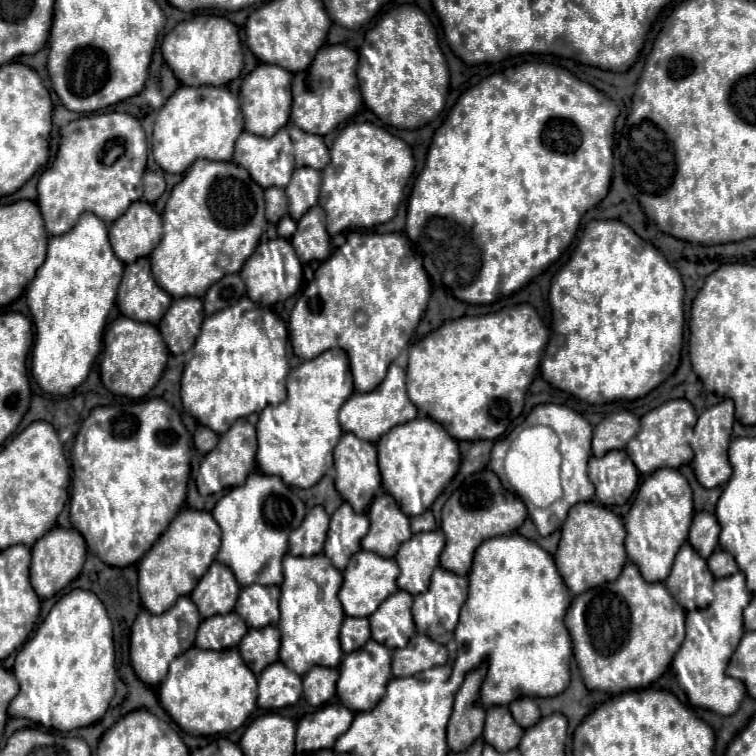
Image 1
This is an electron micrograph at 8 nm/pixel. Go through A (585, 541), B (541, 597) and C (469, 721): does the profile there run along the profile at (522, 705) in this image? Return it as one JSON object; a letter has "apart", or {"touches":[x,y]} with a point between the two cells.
{"A":"apart","B":{"touches":[521,697]},"C":"apart"}

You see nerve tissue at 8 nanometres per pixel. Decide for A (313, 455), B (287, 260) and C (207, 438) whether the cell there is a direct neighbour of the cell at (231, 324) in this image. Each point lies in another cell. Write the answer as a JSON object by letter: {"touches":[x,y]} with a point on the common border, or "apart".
{"A":{"touches":[285,394]},"B":{"touches":[258,302]},"C":{"touches":[209,428]}}

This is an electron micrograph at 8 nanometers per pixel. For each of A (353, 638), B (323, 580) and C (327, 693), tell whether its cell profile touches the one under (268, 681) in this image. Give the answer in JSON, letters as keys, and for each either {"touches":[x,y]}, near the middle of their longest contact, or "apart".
{"A":"apart","B":{"touches":[290,669]},"C":{"touches":[302,686]}}

